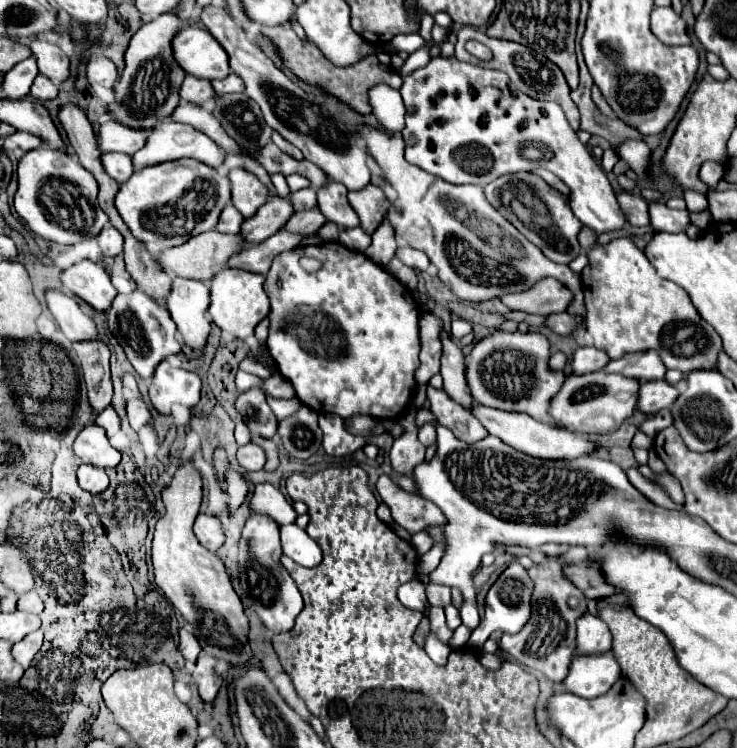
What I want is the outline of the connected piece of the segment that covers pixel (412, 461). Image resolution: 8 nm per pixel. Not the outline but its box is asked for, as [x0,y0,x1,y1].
[389,407,425,475]

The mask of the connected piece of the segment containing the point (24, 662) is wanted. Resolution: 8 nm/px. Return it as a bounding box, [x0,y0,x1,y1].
[13,631,43,669]

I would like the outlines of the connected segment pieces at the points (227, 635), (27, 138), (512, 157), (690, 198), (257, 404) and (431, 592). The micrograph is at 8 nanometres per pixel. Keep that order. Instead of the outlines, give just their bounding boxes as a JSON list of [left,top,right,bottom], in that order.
[[151,463,251,665],[9,131,43,151],[399,57,629,235],[685,191,707,213],[237,389,277,439],[427,585,451,607]]

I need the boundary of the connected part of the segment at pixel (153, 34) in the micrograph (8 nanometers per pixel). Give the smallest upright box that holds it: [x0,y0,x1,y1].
[107,13,185,131]

